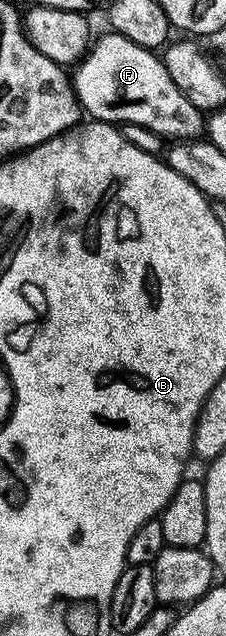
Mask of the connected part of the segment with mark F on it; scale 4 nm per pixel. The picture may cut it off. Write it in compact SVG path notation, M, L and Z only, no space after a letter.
M106 31L97 41L98 38L72 69L74 94L87 118L105 121L115 127L139 124L162 139L198 139L203 136L203 110L188 103L184 91L172 83L168 67L155 50L145 49L113 31Z

